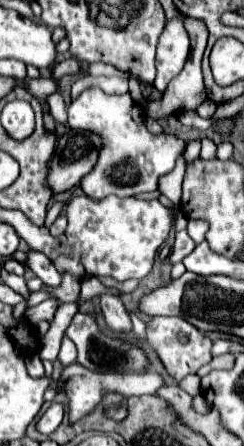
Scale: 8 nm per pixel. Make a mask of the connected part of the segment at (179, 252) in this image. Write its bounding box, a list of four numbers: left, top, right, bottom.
[170,230,196,264]

